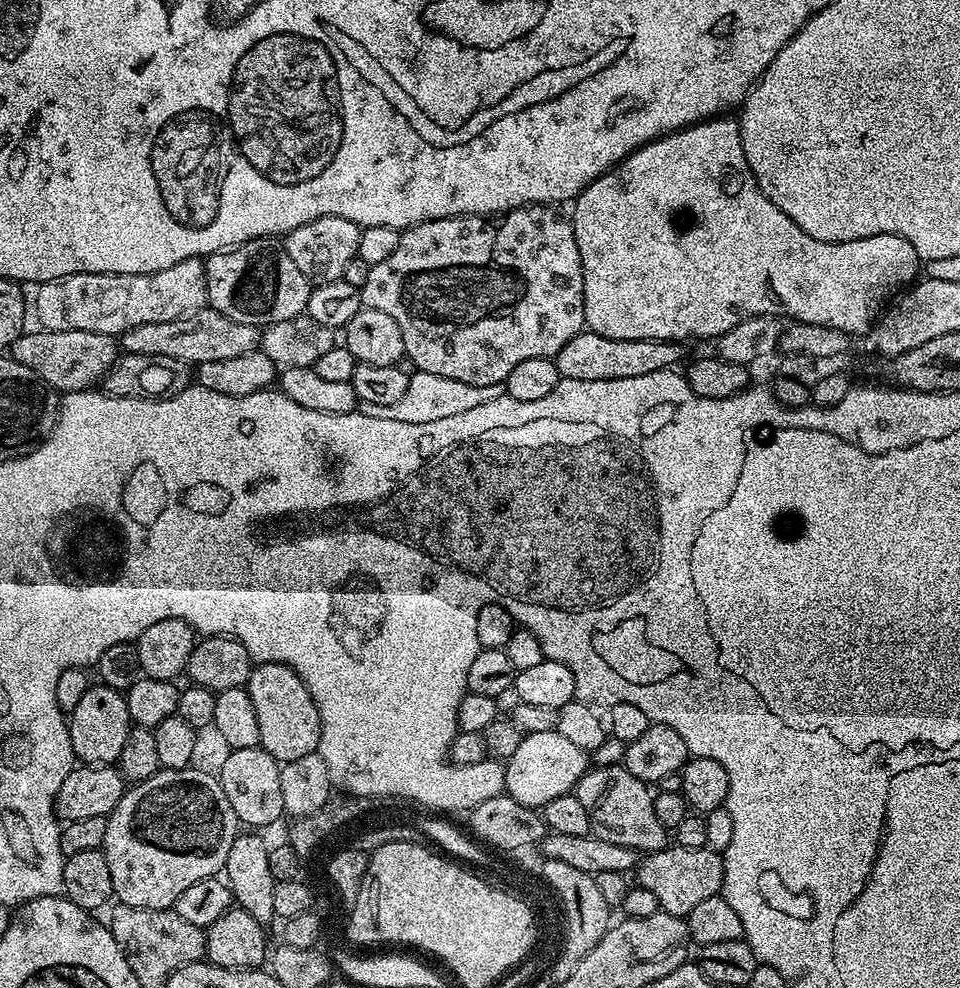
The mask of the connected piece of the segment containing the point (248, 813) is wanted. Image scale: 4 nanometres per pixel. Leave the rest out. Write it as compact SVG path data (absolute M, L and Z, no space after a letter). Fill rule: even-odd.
M233 748L229 756L220 764L218 779L222 786L222 794L226 794L230 807L234 809L237 821L241 825L249 824L249 829L264 830L267 824L275 822L279 816L285 815L282 802L282 778L280 761L266 754L264 748Z

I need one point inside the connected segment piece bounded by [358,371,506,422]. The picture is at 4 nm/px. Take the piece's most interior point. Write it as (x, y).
(429, 397)

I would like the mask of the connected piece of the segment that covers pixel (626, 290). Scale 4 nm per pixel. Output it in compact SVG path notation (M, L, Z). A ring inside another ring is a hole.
M713 118L704 120L701 124L691 124L689 128L679 128L676 132L670 132L667 136L659 136L658 139L652 140L649 144L644 144L638 150L634 150L620 163L603 172L598 179L590 182L582 189L574 203L571 205L570 219L572 221L572 229L574 230L574 242L578 242L578 254L582 258L582 278L584 279L584 322L587 331L597 332L606 338L614 338L615 340L678 340L681 342L693 342L692 340L708 340L726 334L726 330L730 330L730 326L738 326L738 322L742 322L746 318L754 318L755 316L770 316L773 318L785 318L789 316L789 321L799 322L802 324L817 324L818 326L830 326L834 330L842 330L849 334L855 332L864 332L873 327L874 321L877 319L878 313L903 289L905 286L911 285L917 279L916 271L920 272L922 261L914 247L906 240L906 238L895 236L892 233L878 234L876 237L858 238L854 242L822 242L818 238L810 238L810 234L806 234L806 230L802 230L802 226L798 226L786 214L782 214L782 210L778 210L778 206L774 206L774 202L770 202L770 198L766 198L766 194L762 194L762 190L758 186L758 182L754 178L754 174L750 170L750 166L746 162L746 154L742 150L742 138L740 137L740 121L732 118L732 120L724 120L728 118Z

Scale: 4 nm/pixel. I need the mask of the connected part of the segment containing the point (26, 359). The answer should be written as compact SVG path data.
M90 330L25 331L12 343L10 355L26 370L34 370L47 387L57 393L87 392L99 385L118 355L117 337L94 334Z

